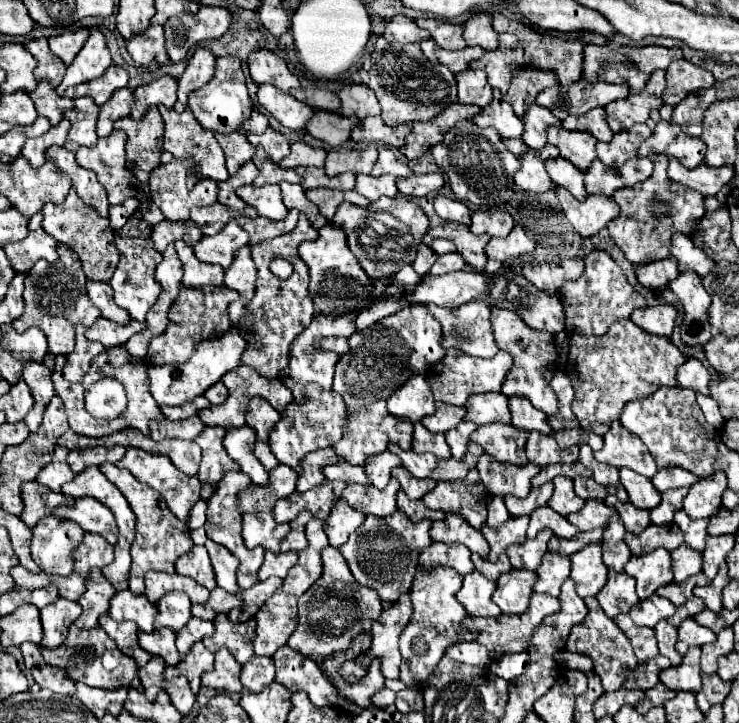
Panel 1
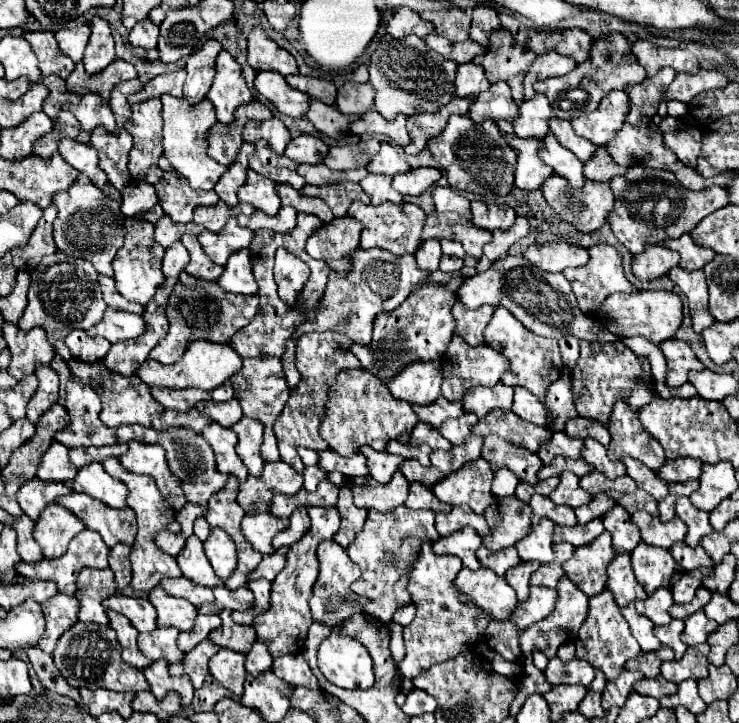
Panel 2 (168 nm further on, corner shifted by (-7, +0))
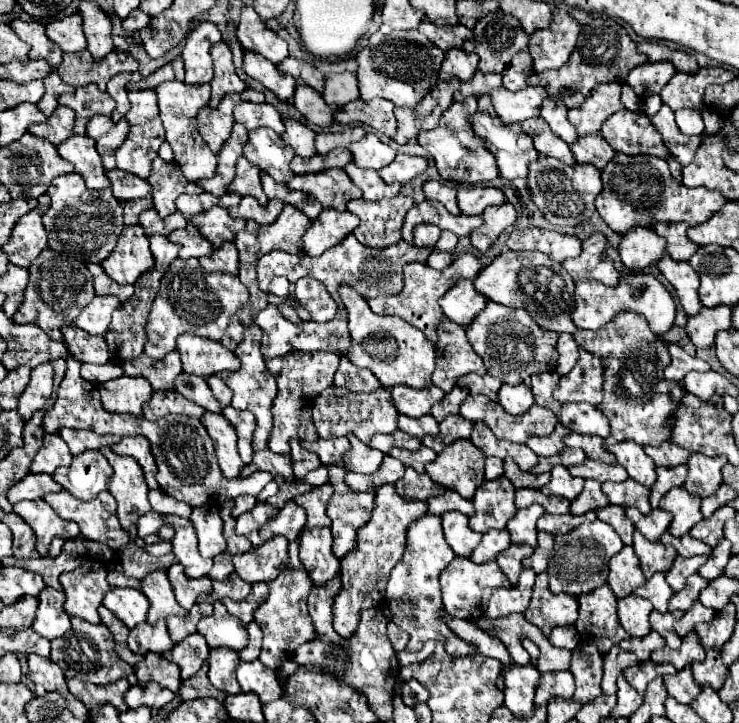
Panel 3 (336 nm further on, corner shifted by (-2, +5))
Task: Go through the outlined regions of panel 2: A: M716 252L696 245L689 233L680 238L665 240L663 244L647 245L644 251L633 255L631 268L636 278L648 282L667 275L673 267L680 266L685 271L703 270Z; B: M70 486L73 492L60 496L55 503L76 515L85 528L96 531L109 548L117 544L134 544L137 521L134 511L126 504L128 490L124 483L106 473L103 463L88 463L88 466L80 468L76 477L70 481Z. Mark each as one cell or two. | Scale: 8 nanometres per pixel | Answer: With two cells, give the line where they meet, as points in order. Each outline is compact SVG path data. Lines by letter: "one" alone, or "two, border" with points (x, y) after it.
A: two, border (662, 244), (672, 248), (679, 255), (679, 265)
B: two, border (73, 492), (77, 491), (87, 494), (108, 506), (126, 506)

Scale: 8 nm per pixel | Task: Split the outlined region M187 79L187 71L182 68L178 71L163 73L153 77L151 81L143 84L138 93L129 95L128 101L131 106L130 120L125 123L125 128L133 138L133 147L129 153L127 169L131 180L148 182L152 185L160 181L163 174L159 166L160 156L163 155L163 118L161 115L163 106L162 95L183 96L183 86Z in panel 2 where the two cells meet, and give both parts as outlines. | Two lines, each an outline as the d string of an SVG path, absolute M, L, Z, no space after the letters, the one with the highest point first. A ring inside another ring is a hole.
M185 68L153 77L151 81L143 84L143 88L138 93L129 95L130 106L135 105L135 103L143 103L143 101L148 101L148 99L161 98L165 94L176 97L183 96L185 79L187 79Z
M161 98L131 105L130 120L125 123L126 130L133 138L127 163L131 180L155 185L161 179L163 172L159 160L163 155L162 109Z

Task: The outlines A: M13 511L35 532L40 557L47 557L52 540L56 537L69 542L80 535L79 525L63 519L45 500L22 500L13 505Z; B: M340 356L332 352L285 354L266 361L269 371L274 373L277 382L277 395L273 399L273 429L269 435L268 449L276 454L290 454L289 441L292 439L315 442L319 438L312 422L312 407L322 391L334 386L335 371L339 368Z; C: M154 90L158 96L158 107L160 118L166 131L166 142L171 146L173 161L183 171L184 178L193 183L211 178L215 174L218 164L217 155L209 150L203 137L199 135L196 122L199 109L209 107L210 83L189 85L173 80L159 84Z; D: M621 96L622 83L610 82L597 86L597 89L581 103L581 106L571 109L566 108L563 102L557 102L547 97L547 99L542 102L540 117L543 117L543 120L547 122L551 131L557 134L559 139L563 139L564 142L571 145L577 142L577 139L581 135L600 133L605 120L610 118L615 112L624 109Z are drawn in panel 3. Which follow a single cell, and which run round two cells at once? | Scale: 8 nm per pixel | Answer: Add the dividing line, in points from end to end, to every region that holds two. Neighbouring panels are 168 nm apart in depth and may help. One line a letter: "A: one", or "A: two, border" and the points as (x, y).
A: one
B: one
C: one
D: two, border (568, 109), (567, 119), (579, 136)

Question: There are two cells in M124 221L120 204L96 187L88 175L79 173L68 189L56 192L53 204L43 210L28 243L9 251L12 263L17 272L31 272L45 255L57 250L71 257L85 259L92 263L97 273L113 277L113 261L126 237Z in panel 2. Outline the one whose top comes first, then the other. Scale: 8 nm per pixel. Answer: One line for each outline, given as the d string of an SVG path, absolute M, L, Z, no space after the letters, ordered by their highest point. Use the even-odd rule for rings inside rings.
M79 173L68 189L57 191L53 204L58 210L53 223L53 239L57 251L85 259L92 263L97 273L113 277L113 261L126 237L125 216L120 204L104 194L84 173Z
M54 204L48 205L38 220L36 228L23 247L12 248L12 263L17 272L33 271L45 255L55 253L57 250L53 239L53 223L58 215Z

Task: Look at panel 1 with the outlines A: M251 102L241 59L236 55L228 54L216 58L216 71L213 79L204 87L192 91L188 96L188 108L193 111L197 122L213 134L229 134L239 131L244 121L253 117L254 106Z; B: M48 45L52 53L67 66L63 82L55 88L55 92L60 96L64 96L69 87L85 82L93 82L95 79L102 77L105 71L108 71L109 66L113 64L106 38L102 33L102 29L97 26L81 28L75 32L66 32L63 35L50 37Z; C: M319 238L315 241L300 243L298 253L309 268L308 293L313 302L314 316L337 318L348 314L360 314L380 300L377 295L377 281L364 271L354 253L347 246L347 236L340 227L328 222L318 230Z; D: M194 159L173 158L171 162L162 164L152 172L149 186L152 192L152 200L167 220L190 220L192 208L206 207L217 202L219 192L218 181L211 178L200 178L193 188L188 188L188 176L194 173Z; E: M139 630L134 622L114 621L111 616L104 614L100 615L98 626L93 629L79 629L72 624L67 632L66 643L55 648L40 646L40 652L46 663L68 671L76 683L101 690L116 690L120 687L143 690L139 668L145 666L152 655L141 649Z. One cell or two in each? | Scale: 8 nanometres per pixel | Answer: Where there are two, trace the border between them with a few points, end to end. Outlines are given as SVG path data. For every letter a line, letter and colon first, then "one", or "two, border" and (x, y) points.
A: one
B: two, border (91, 28), (86, 41), (67, 66)
C: one
D: one
E: two, border (98, 626), (118, 647), (139, 667)

